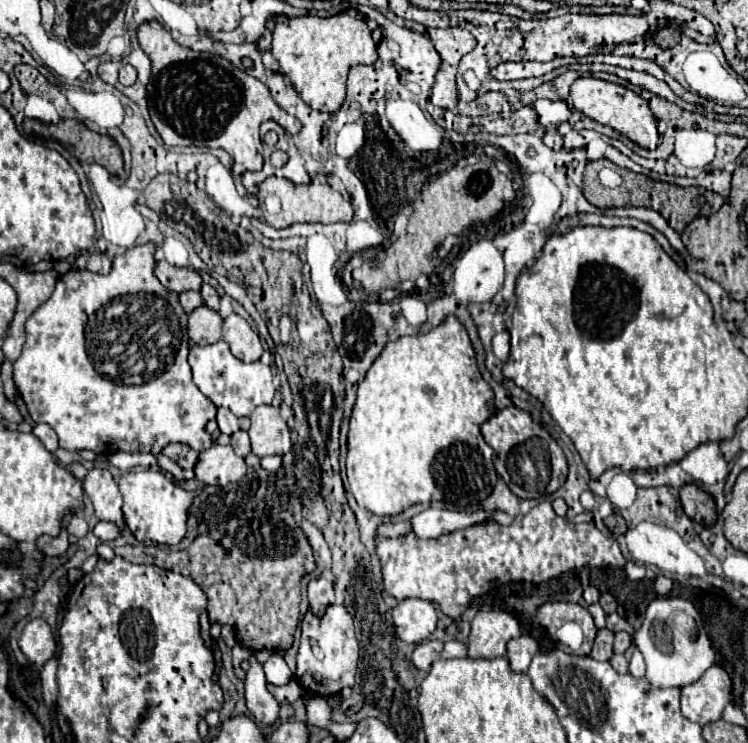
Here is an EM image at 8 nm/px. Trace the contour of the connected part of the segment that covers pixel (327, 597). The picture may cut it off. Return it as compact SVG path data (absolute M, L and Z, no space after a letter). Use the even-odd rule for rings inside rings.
M319 576L309 582L307 588L309 594L309 610L315 612L315 616L323 616L325 608L335 602L335 590L331 576Z

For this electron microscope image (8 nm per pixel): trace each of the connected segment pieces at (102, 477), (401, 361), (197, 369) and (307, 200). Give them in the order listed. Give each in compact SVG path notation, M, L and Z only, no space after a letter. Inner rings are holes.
M103 468L89 470L89 474L83 480L83 490L91 498L95 516L99 520L113 522L115 526L119 526L121 532L127 530L127 524L125 524L123 512L121 512L123 498L117 488L117 482L109 474L109 470L103 470Z
M449 316L441 326L433 328L429 334L419 334L419 336L403 336L397 338L393 342L389 342L383 352L379 354L379 358L373 362L373 366L369 368L367 376L363 378L363 382L359 384L357 390L357 402L353 406L353 414L351 414L351 426L349 426L349 450L347 450L347 482L349 482L349 490L353 492L353 498L357 500L357 504L361 508L367 508L369 512L377 514L377 516L397 516L401 514L405 508L413 506L413 504L427 504L427 502L453 502L459 508L469 508L469 506L479 506L495 488L497 484L497 472L493 468L493 448L483 440L479 426L495 412L495 404L493 404L493 390L491 386L481 378L481 372L477 368L475 362L475 352L471 346L471 340L467 336L465 326L455 318Z
M219 340L209 346L191 346L189 350L188 362L193 370L193 380L199 386L199 390L215 404L229 408L237 417L249 417L257 406L261 404L271 404L275 396L275 382L273 382L273 372L269 366L263 362L251 362L245 364L237 360L227 342Z
M269 176L257 192L259 198L259 208L263 212L263 218L269 226L273 228L287 228L295 222L321 222L321 224L329 224L329 222L351 222L353 220L353 208L351 202L347 202L337 190L333 190L329 184L321 184L317 180L313 180L307 186L297 186L287 178L277 178L277 176ZM339 208L345 208L345 214L331 214L337 212Z

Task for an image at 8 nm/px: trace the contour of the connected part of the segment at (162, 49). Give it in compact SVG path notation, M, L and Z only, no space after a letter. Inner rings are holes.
M155 20L143 22L137 30L137 38L139 46L153 62L153 76L147 84L149 114L167 146L195 144L223 148L235 160L232 173L236 177L263 168L259 140L259 126L263 122L275 120L289 134L301 130L299 120L275 104L263 82L249 76L245 70L235 68L229 60L179 46L169 30Z

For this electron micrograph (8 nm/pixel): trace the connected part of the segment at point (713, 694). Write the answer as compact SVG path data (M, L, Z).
M713 664L695 684L681 688L681 712L701 726L721 718L723 708L731 702L731 678Z

